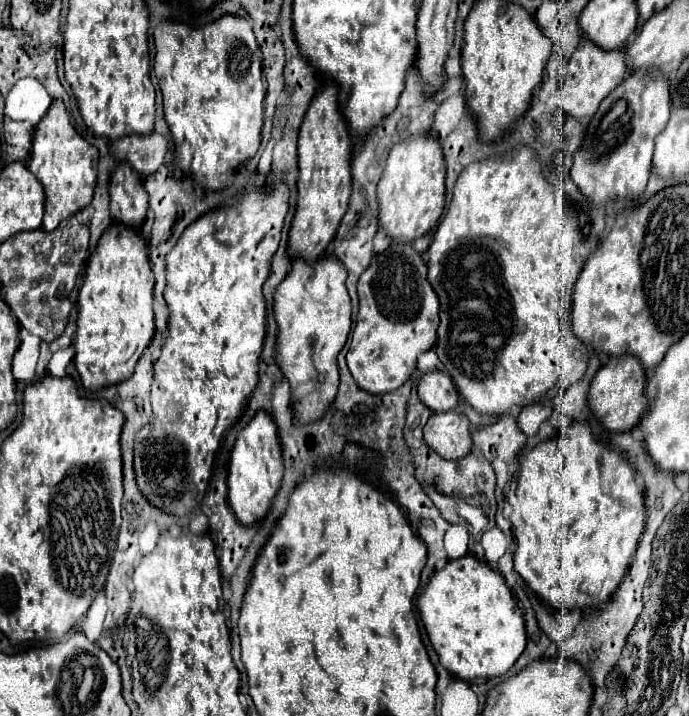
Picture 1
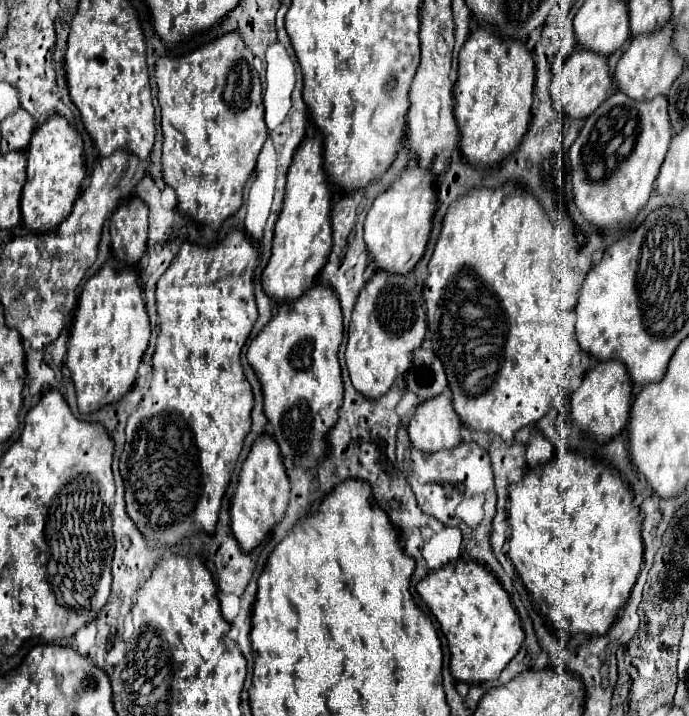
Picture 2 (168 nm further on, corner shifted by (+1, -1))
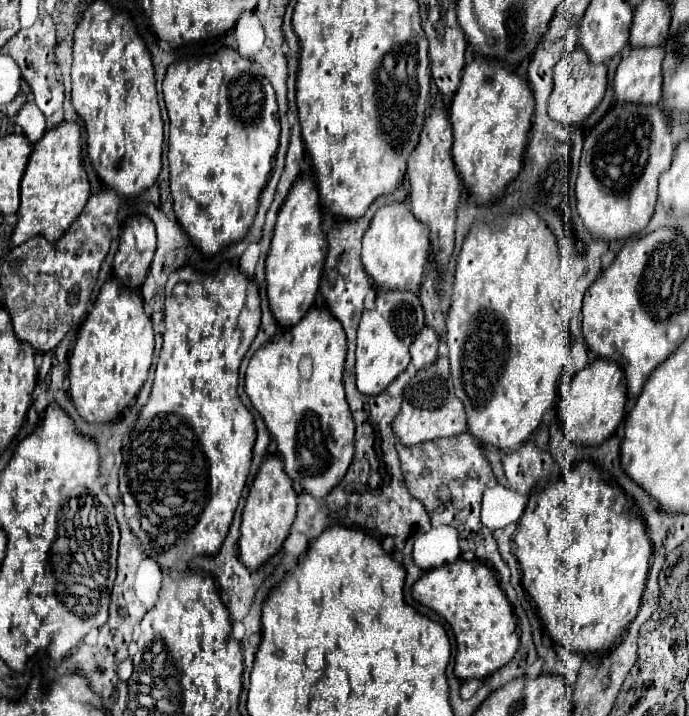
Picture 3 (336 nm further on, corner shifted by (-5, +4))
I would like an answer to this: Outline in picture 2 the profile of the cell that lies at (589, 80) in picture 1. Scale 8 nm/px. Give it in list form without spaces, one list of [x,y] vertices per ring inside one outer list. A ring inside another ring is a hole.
[[[576,49],[562,65],[560,73],[552,77],[552,99],[558,113],[568,119],[586,119],[590,117],[600,103],[610,95],[612,79],[608,71],[608,57],[594,53],[590,49]]]

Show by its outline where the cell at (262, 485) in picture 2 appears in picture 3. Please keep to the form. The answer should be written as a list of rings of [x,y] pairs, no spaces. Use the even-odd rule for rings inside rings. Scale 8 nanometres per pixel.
[[[266,456],[262,462],[246,498],[246,506],[242,512],[242,526],[240,526],[240,560],[246,568],[258,570],[266,564],[274,554],[280,552],[284,540],[290,534],[290,526],[296,516],[298,496],[292,488],[288,476],[284,476],[284,468],[278,456]]]

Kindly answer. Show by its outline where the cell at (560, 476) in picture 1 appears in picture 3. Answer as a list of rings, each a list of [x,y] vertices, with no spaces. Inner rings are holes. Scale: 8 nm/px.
[[[587,461],[579,462],[564,470],[561,479],[548,482],[544,490],[530,496],[526,512],[522,514],[520,524],[518,524],[518,534],[514,538],[514,544],[516,544],[514,554],[516,554],[520,570],[522,570],[522,586],[528,594],[530,602],[534,604],[536,614],[542,620],[542,625],[553,643],[572,652],[600,658],[620,642],[622,634],[628,630],[630,622],[636,618],[636,614],[640,610],[640,600],[642,600],[642,594],[644,594],[644,588],[646,588],[646,576],[648,576],[648,570],[650,570],[648,560],[650,560],[650,554],[652,554],[652,540],[646,532],[646,524],[638,516],[636,504],[620,488],[616,488],[616,486],[608,484],[606,480],[602,480],[596,468],[590,467],[594,466]]]

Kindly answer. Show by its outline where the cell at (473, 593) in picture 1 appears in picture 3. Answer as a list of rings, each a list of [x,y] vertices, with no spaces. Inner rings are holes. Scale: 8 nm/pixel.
[[[458,558],[452,564],[432,568],[412,586],[412,598],[440,614],[454,630],[456,658],[454,674],[458,680],[482,680],[508,664],[520,646],[516,618],[494,572],[478,560]]]

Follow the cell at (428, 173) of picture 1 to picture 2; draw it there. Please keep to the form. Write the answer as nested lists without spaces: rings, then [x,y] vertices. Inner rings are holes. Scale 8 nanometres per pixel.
[[[418,163],[404,167],[394,183],[374,199],[374,205],[364,221],[364,241],[370,251],[370,259],[378,269],[390,269],[390,273],[408,273],[424,255],[426,243],[432,233],[432,219],[438,209],[436,185],[432,173]]]

